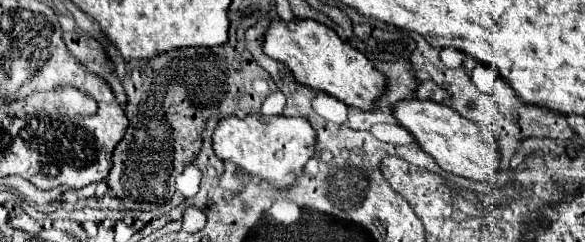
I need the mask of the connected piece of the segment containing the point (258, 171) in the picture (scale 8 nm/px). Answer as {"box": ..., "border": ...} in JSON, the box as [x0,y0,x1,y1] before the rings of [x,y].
{"box":[213,115,315,191],"border":[[[247,115],[243,119],[239,117],[225,117],[219,121],[215,133],[213,133],[213,151],[221,161],[231,161],[235,167],[245,171],[251,177],[259,177],[261,181],[269,183],[277,191],[289,191],[297,185],[299,175],[303,173],[303,167],[309,157],[315,153],[315,131],[303,117],[263,117],[263,115]]]}

